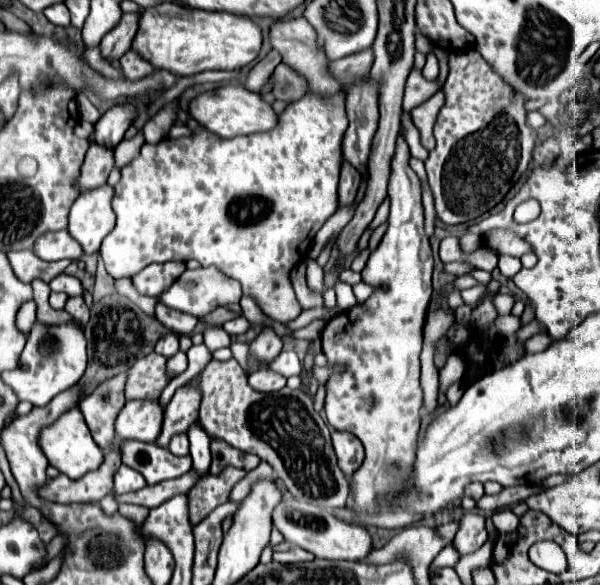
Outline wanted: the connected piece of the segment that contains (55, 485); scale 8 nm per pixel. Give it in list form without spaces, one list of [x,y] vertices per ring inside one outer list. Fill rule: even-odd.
[[[113,446],[109,452],[105,452],[105,462],[99,470],[89,472],[79,480],[71,480],[65,474],[59,474],[55,480],[47,480],[43,486],[39,486],[37,494],[39,498],[57,504],[97,504],[111,492],[113,474],[119,466],[119,452]]]

